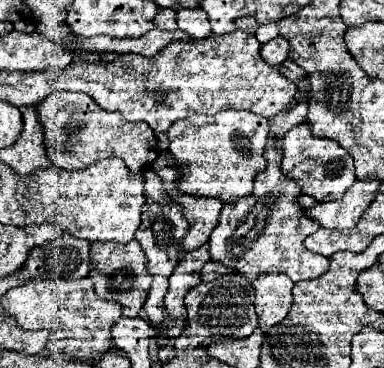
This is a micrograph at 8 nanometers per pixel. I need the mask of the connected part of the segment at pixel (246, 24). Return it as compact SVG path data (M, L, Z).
M245 16L245 18L241 18L241 20L233 20L233 26L235 26L235 30L241 28L241 30L245 30L245 32L253 32L253 34L255 34L257 28L259 28L255 16Z

